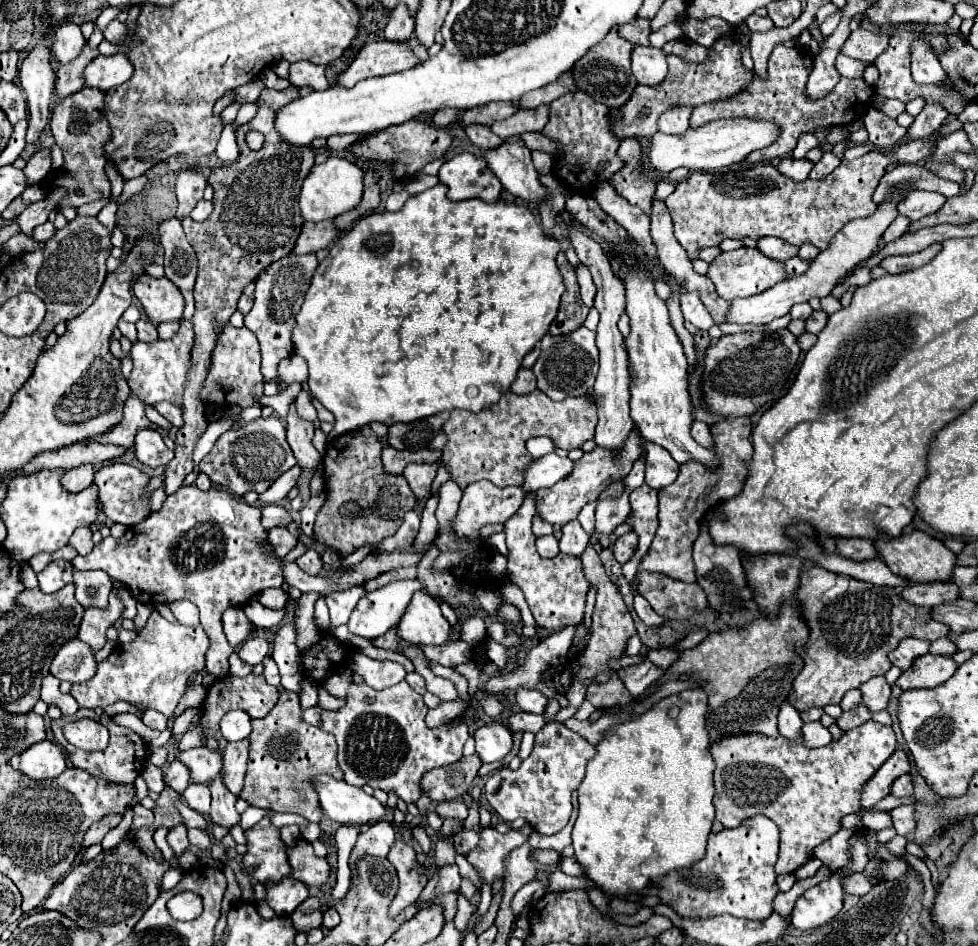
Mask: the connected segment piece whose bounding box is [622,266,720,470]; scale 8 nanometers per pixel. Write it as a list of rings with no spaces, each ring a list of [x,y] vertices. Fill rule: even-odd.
[[[624,266],[624,282],[626,282],[626,312],[630,316],[632,332],[626,338],[628,348],[628,370],[630,370],[630,416],[638,428],[638,432],[648,440],[672,454],[678,464],[700,462],[714,470],[720,466],[716,454],[708,448],[702,448],[692,436],[690,426],[692,418],[692,400],[688,392],[688,372],[686,372],[686,356],[672,332],[666,302],[660,300],[654,292],[654,280],[650,270],[642,270],[638,266]]]

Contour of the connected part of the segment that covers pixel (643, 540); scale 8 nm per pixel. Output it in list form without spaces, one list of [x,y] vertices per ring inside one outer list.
[[[640,486],[630,493],[629,501],[632,508],[632,514],[626,520],[626,523],[634,526],[636,534],[640,536],[640,544],[638,550],[634,554],[634,558],[630,562],[626,562],[622,566],[622,574],[628,582],[632,582],[636,570],[638,570],[638,562],[644,558],[644,554],[650,548],[650,542],[656,534],[656,526],[658,526],[658,492],[652,490],[650,486]]]

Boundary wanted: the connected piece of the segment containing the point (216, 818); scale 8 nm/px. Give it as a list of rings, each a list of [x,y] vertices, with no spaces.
[[[216,776],[216,782],[210,786],[212,790],[212,810],[210,810],[210,822],[220,824],[224,828],[232,828],[240,822],[240,814],[236,812],[236,796],[228,794],[224,790],[224,784],[220,784],[220,776]]]

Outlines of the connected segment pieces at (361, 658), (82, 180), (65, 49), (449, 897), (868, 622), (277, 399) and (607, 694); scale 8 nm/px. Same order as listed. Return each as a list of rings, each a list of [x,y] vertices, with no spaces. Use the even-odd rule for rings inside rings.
[[[354,652],[350,656],[350,668],[358,672],[364,678],[364,682],[368,682],[368,686],[372,686],[374,690],[398,684],[406,676],[404,666],[390,660],[372,660],[362,652]]]
[[[82,88],[72,96],[60,100],[50,118],[50,130],[56,144],[64,152],[64,170],[56,172],[54,178],[66,190],[70,190],[72,198],[64,198],[62,204],[72,204],[80,208],[82,204],[96,202],[100,198],[110,198],[110,182],[104,172],[106,158],[104,158],[104,144],[112,138],[110,124],[104,114],[104,96],[106,92],[96,88]]]
[[[62,22],[56,30],[54,30],[54,40],[52,40],[52,54],[54,58],[64,64],[70,62],[72,58],[76,58],[76,54],[80,54],[82,46],[86,44],[80,26],[72,24],[72,22]]]
[[[440,894],[433,899],[435,904],[444,904],[444,908],[446,908],[446,920],[454,920],[454,916],[456,916],[456,912],[458,912],[458,906],[456,906],[456,902],[458,902],[458,894]]]
[[[818,566],[802,572],[798,600],[812,630],[806,646],[800,650],[804,668],[794,678],[792,692],[788,696],[790,704],[800,712],[814,706],[824,708],[826,704],[840,704],[846,690],[860,686],[872,676],[884,676],[892,666],[888,652],[892,652],[902,638],[918,636],[922,640],[936,640],[950,632],[946,624],[932,620],[930,608],[908,604],[892,588],[876,588],[868,582],[836,576],[834,572]],[[836,584],[852,584],[852,588],[844,592]]]
[[[293,383],[285,391],[274,396],[262,396],[259,402],[264,406],[270,406],[281,417],[285,418],[288,414],[290,404],[296,399],[302,390],[301,384]]]
[[[612,676],[606,684],[592,682],[588,686],[586,698],[594,708],[602,708],[602,710],[606,710],[610,706],[626,706],[626,704],[634,702],[634,698],[630,696],[630,692],[626,690],[626,686],[622,684],[622,680],[618,676]]]

